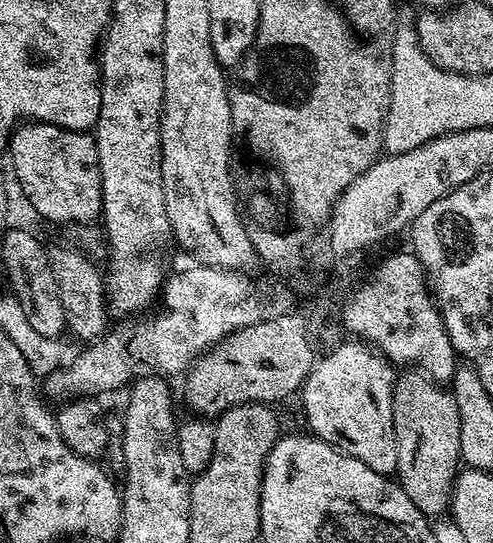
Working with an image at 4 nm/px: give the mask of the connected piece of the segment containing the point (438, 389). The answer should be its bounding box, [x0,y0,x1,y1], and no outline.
[393,370,461,514]

